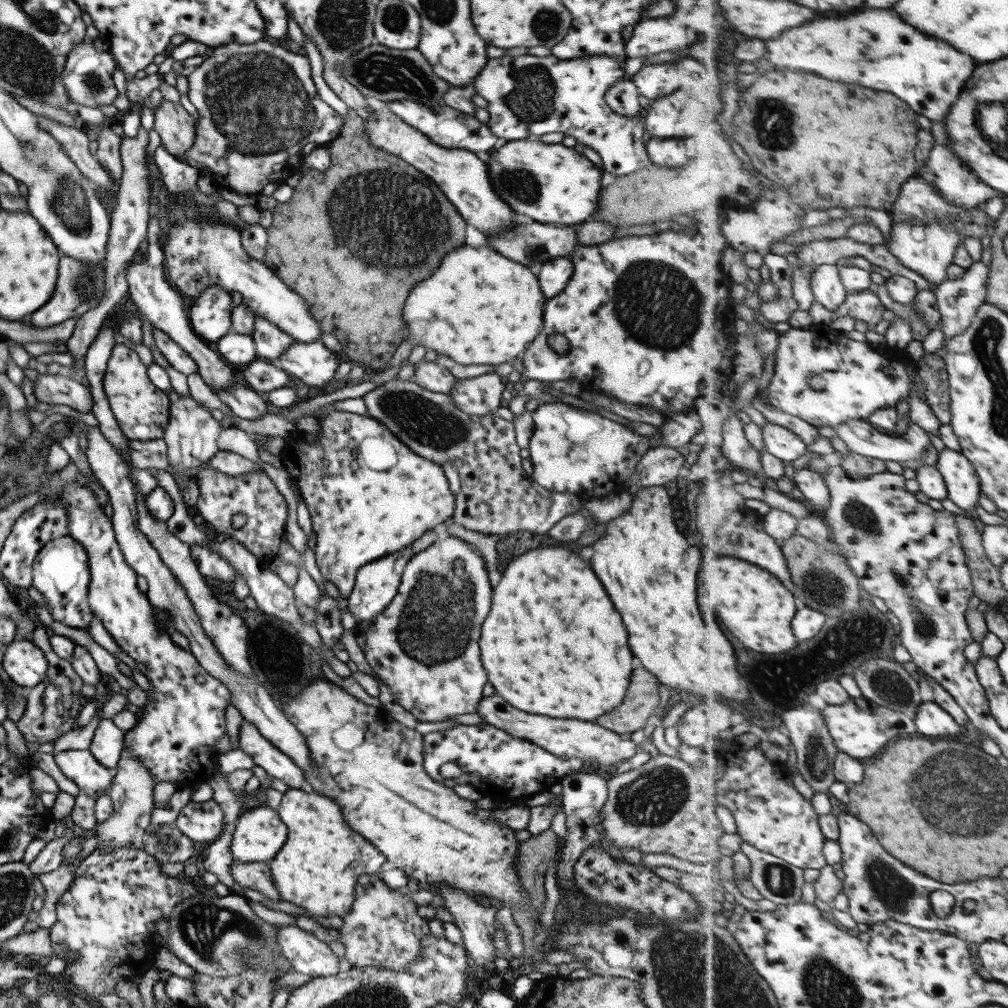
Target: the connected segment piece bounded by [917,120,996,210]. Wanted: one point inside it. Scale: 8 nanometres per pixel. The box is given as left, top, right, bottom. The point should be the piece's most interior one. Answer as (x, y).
(957, 182)

